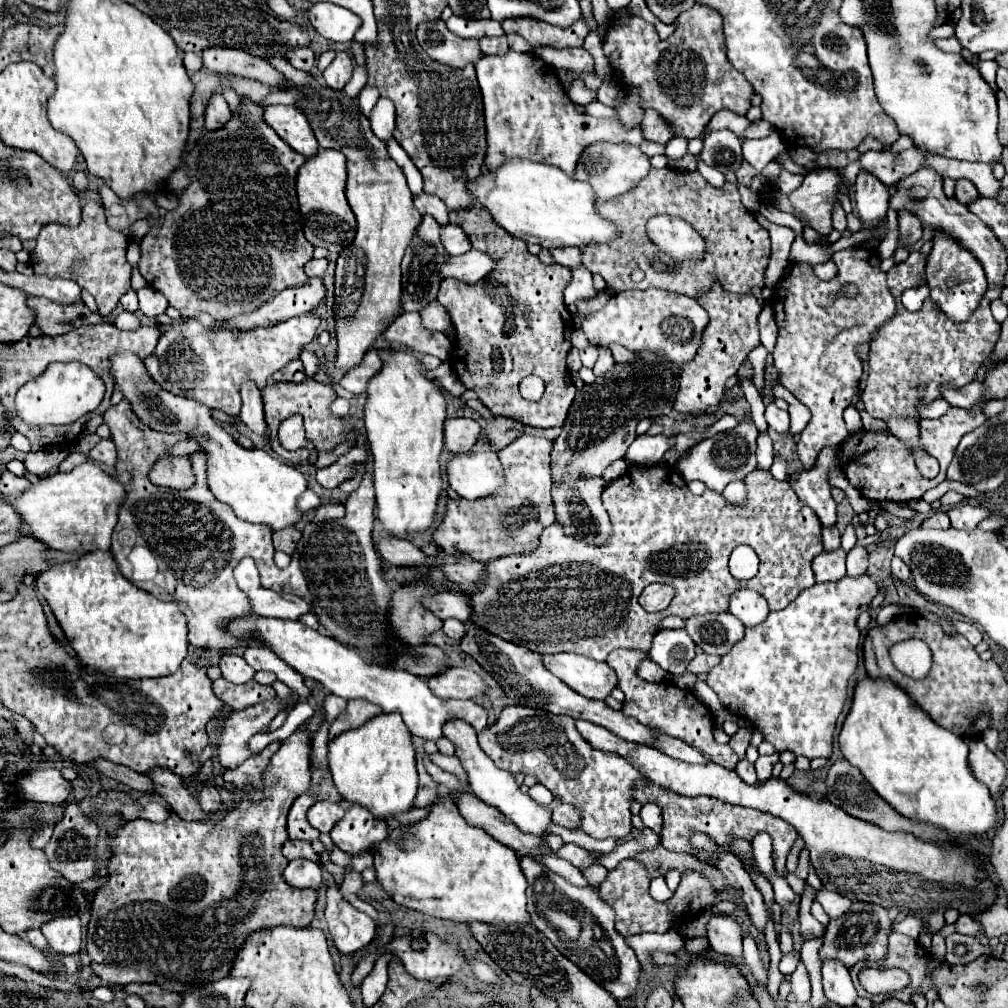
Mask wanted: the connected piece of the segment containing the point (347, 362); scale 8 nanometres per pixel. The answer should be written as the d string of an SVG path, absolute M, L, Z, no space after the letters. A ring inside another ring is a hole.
M312 80L310 86L298 86L292 82L288 82L288 86L280 86L280 90L292 88L298 88L302 92L302 100L296 102L296 108L306 114L320 148L330 148L330 142L338 142L336 148L340 148L340 152L346 156L346 198L358 218L354 244L340 254L336 264L336 368L338 372L346 374L350 368L360 364L376 338L402 312L400 262L414 230L422 222L422 214L414 208L412 192L408 190L402 170L388 156L386 142L372 134L370 122L360 112L354 98L322 86L318 80Z

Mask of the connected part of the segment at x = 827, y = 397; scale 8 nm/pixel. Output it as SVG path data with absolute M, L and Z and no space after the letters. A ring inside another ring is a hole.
M848 248L848 250L838 250L832 254L832 262L838 266L838 274L836 278L824 282L820 280L814 270L812 264L790 264L784 272L784 276L780 278L780 282L776 284L778 288L774 290L770 304L774 310L774 320L776 326L780 328L778 332L778 340L776 346L772 350L774 356L774 364L780 370L780 382L784 388L788 388L802 404L806 404L812 410L812 420L808 422L808 426L802 430L800 440L798 440L798 456L804 464L804 468L812 466L816 460L816 454L826 448L826 446L838 446L844 442L844 438L848 436L842 412L844 408L850 406L852 398L858 392L858 384L862 378L862 362L854 352L854 346L862 344L862 342L870 342L870 336L894 314L894 298L886 286L886 274L880 270L880 256L876 250L872 248ZM844 284L854 284L858 288L858 294L854 298L846 298L840 296L840 288ZM852 326L860 328L860 342L846 342L846 340L838 340L840 330L852 330Z

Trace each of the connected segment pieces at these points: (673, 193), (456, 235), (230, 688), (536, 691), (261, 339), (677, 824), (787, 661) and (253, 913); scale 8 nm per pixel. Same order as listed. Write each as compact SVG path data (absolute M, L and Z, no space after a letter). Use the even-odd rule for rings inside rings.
M652 168L650 174L634 186L628 194L616 196L612 200L606 200L598 206L600 216L608 218L616 224L620 234L612 242L586 246L582 252L582 262L592 274L600 274L606 280L606 286L624 292L632 288L664 288L676 294L684 294L690 298L700 298L704 290L710 288L712 276L720 278L724 290L734 294L752 294L754 286L764 286L764 270L770 258L770 236L768 232L754 220L754 216L742 206L740 192L736 184L726 182L722 188L716 188L700 176L700 172L676 172L672 168ZM660 214L672 214L680 216L682 220L690 222L694 230L704 238L704 258L697 262L691 260L674 272L674 260L658 250L656 244L646 234L646 222ZM764 238L764 244L760 244ZM658 256L662 262L666 262L668 270L658 274L650 266L648 258ZM634 268L642 268L646 272L646 278L642 282L632 282L630 274Z
M452 224L440 226L440 238L442 238L446 252L452 254L452 256L460 256L460 254L464 254L472 248L464 230L458 228L458 226L452 226Z
M218 678L214 682L214 694L232 710L242 710L246 706L266 702L274 698L272 686L262 686L256 680L244 682L244 684L232 684L224 678Z
M466 624L468 632L460 642L462 652L470 654L490 676L496 678L496 682L502 686L502 690L506 692L506 696L510 700L514 700L516 704L524 704L528 708L540 708L552 714L562 714L562 716L572 716L576 720L588 720L594 724L600 724L604 728L608 728L610 732L618 734L624 740L636 742L636 744L652 744L652 738L656 736L654 730L650 730L648 726L640 724L636 718L626 716L622 712L612 710L606 702L600 700L588 700L584 696L580 696L578 692L574 692L572 688L568 688L558 676L550 674L544 664L542 664L542 656L518 646L518 644L510 644L486 630L480 630L478 626Z
M310 312L276 326L240 330L238 334L232 330L206 330L194 318L162 324L164 338L160 338L156 350L144 360L144 364L154 382L168 392L194 398L228 416L238 416L242 384L254 382L262 390L274 372L300 358L302 348L316 338L320 322L322 318Z
M640 778L634 782L632 788L632 798L638 800L640 804L648 804L654 802L660 806L662 816L664 816L664 832L662 832L662 846L670 852L680 852L680 854L694 854L696 850L692 850L692 846L688 846L688 838L694 832L704 832L708 834L708 838L712 838L712 842L716 842L716 846L720 846L724 852L732 852L730 842L732 838L742 838L752 842L752 838L758 832L766 832L772 836L772 860L774 860L774 870L778 876L786 874L786 856L788 850L792 848L798 832L792 824L772 816L772 814L764 814L760 810L752 810L752 808L744 808L744 806L732 806L726 802L720 802L716 798L706 798L706 796L682 796L676 794L672 790L662 790L660 784L656 782L648 782L648 778Z
M844 576L836 582L814 584L808 590L802 590L784 610L770 612L760 626L748 626L744 638L710 670L706 684L718 694L724 708L738 718L748 720L764 734L766 742L778 748L778 752L792 750L796 756L806 756L810 760L828 758L832 754L834 726L846 702L848 678L857 668L860 630L856 620L860 608L866 602L872 602L876 592L878 586L870 576Z
M312 684L310 686L312 690L312 700L314 700L314 708L316 708L316 714L304 724L300 726L290 738L286 738L280 746L280 750L272 756L272 762L268 766L268 770L264 772L264 800L254 806L250 804L248 800L242 800L238 808L232 808L226 812L226 816L212 824L212 822L186 822L182 820L176 812L172 812L170 806L168 812L170 816L156 824L156 822L148 822L148 820L134 820L134 822L128 822L124 824L122 828L118 828L112 836L110 836L110 860L108 860L108 882L104 886L98 888L96 896L94 896L94 902L92 902L92 908L90 908L90 924L88 924L88 954L90 954L90 960L92 960L92 970L98 978L102 978L106 984L120 984L120 986L126 986L130 982L148 982L148 984L158 984L162 986L164 990L172 990L172 992L186 992L186 990L192 990L192 988L200 988L200 986L206 986L210 982L216 982L224 976L230 974L230 968L232 968L232 962L236 958L236 952L238 948L242 946L242 942L248 938L248 934L256 932L256 930L262 930L262 928L274 928L274 926L296 926L296 928L302 928L302 926L310 926L312 918L314 918L314 904L316 904L316 890L300 890L300 888L294 888L294 886L288 886L288 882L284 880L282 872L284 872L284 866L288 866L288 860L282 856L282 846L284 842L288 840L288 832L286 832L286 816L288 816L288 810L292 806L292 802L304 794L308 790L308 784L310 784L310 768L308 768L308 752L310 752L310 740L312 740L312 734L318 730L320 722L322 722L322 700L326 696L326 690L320 686L320 684ZM140 902L156 902L156 904L162 904L162 906L140 906ZM202 916L208 916L210 922L184 922L184 918L202 918Z

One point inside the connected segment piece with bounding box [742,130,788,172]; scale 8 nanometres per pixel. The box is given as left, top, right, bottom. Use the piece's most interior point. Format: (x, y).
(758, 152)

